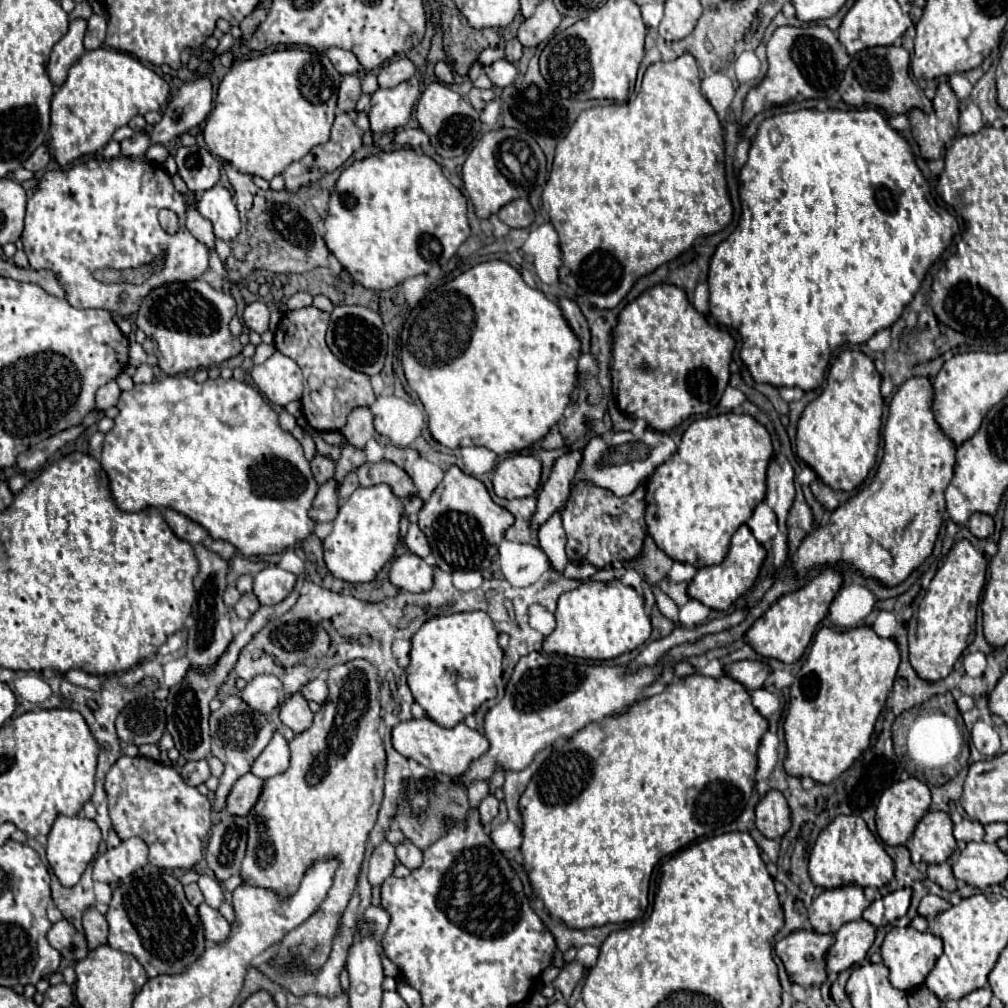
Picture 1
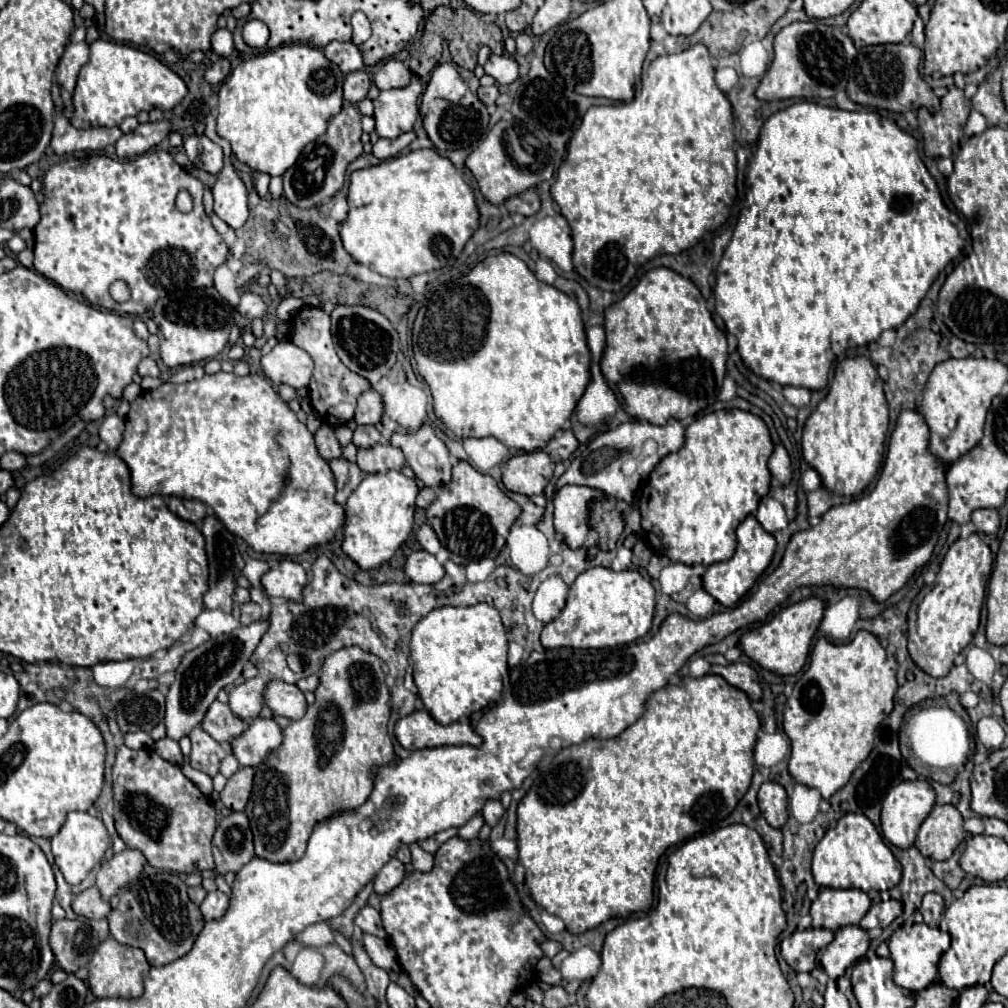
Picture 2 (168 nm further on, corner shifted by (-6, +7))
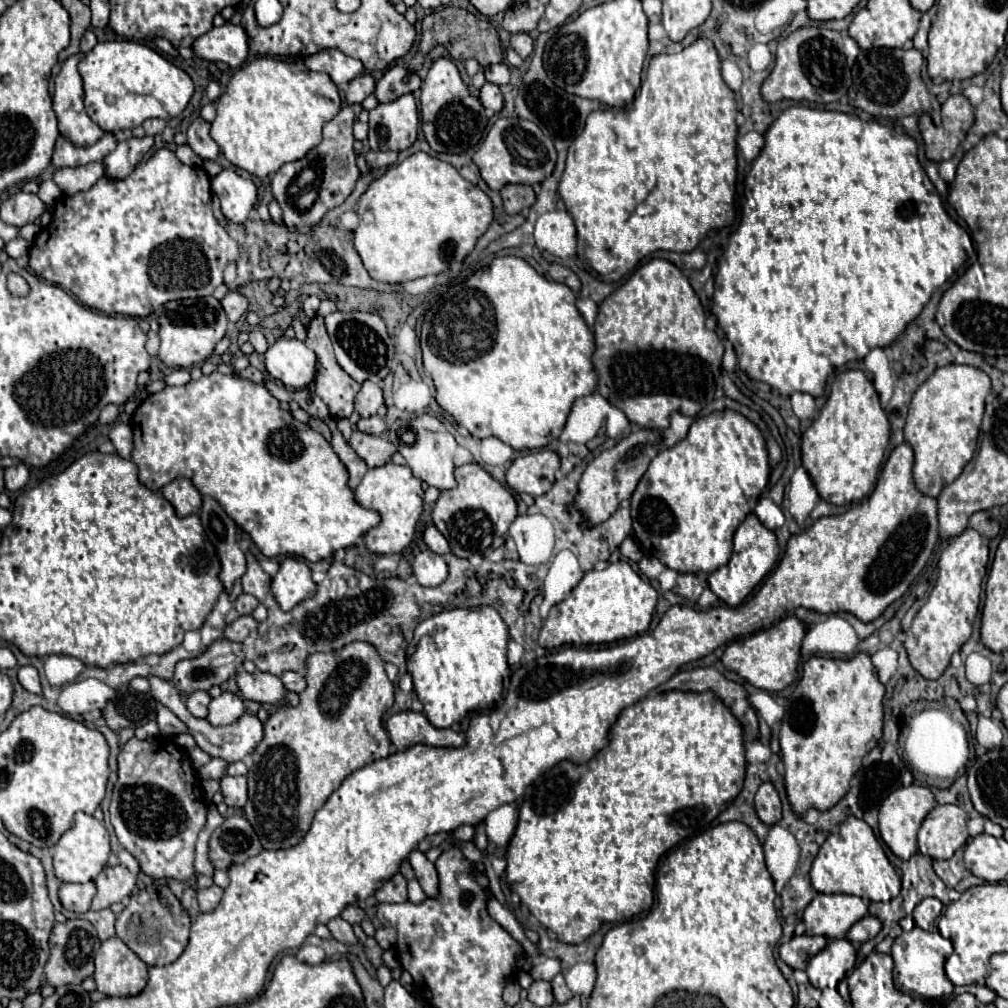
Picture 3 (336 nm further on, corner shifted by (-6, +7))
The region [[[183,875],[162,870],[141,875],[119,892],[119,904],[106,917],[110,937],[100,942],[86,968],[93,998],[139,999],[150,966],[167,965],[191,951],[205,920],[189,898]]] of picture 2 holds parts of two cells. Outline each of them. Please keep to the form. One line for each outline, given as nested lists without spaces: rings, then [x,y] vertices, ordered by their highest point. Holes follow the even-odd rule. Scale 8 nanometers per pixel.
[[[162,870],[141,875],[119,892],[119,904],[106,917],[110,937],[130,947],[142,949],[149,966],[163,966],[191,951],[205,920],[200,906],[189,898],[183,875]]]
[[[108,937],[95,949],[88,965],[88,988],[93,998],[139,999],[143,996],[144,980],[150,973],[150,966],[144,951],[119,943]]]

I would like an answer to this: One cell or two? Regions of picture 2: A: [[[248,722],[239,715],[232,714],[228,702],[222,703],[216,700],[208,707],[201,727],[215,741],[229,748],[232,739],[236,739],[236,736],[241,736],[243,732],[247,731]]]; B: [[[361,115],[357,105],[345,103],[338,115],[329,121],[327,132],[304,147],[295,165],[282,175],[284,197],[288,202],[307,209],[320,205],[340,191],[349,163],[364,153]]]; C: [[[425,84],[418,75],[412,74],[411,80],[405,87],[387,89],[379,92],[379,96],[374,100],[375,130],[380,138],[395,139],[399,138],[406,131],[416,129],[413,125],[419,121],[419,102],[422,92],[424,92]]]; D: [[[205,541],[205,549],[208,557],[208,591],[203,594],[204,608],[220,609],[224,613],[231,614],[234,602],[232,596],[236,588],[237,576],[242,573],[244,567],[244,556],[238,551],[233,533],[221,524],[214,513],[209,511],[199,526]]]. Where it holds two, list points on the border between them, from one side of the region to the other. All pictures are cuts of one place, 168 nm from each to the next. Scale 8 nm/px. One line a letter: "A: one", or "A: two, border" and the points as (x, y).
A: one
B: one
C: one
D: one

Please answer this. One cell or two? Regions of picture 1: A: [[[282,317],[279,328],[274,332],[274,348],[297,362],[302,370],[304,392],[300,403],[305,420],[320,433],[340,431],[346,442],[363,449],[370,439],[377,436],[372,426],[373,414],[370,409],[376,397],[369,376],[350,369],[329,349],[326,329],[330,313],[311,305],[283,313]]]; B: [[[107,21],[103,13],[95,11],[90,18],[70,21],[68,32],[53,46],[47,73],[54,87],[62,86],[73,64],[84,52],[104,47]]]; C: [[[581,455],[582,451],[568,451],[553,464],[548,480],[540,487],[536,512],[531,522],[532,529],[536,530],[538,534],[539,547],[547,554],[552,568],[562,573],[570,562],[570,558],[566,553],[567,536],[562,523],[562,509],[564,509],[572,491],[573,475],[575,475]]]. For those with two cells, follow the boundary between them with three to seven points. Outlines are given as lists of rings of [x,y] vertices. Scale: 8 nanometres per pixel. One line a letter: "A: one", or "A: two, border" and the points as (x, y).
A: two, border (369, 407), (360, 405), (355, 407), (348, 414), (344, 426), (339, 430)
B: two, border (87, 20), (83, 37), (85, 51)
C: two, border (561, 509), (557, 509), (537, 530)

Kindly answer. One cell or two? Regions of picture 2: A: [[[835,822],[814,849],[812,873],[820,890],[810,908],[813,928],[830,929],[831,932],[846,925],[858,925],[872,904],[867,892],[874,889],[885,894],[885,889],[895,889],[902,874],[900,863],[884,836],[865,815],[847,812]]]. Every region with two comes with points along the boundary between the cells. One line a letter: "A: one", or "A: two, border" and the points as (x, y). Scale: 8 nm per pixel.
A: two, border (820, 888), (853, 887), (860, 888), (866, 892)

